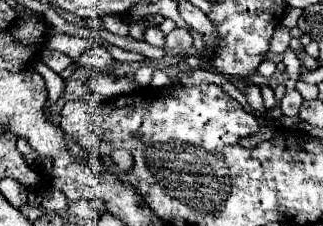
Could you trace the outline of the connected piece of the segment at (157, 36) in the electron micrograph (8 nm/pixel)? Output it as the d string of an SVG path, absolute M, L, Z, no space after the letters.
M156 26L147 27L147 30L145 30L145 40L147 40L147 43L154 46L165 46L165 36Z

